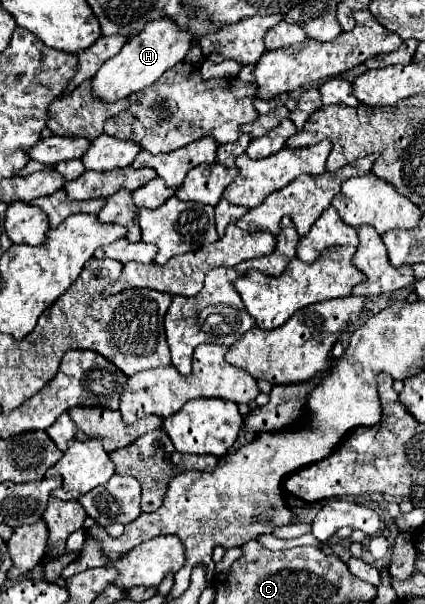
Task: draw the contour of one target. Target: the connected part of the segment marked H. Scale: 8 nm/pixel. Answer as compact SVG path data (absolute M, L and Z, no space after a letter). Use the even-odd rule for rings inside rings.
M170 18L148 22L142 34L136 34L134 38L126 40L122 50L102 64L102 68L96 72L92 80L92 92L106 102L116 102L120 98L130 96L132 92L140 92L146 86L154 84L168 68L182 62L190 46L192 46L190 30L178 30L178 26L170 22Z

